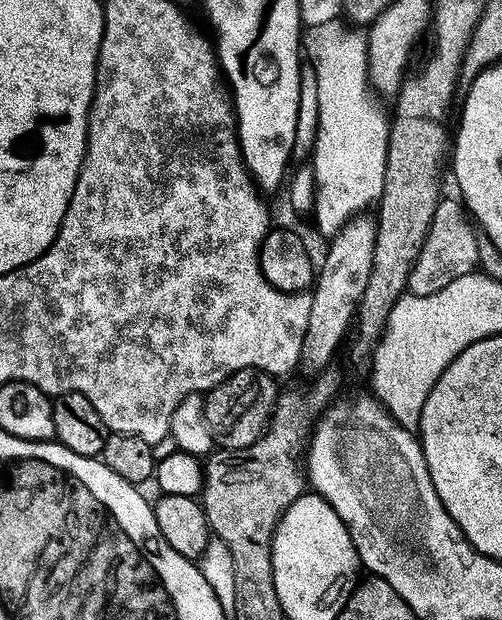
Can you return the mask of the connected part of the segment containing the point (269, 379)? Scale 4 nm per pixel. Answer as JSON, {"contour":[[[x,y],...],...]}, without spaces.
{"contour":[[[243,368],[230,374],[203,397],[206,426],[217,449],[233,452],[256,443],[264,435],[276,410],[277,377],[257,368]]]}

